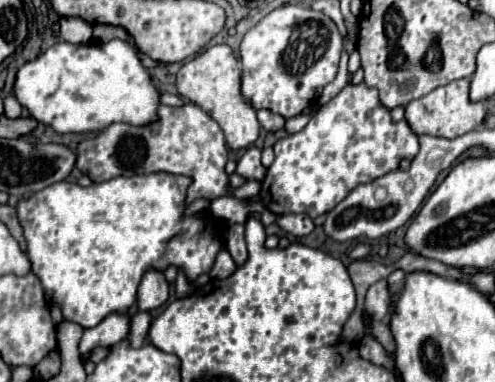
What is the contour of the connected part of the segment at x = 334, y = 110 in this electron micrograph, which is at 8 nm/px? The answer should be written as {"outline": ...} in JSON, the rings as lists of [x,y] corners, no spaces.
{"outline":[[[348,83],[300,133],[278,139],[274,153],[276,159],[260,189],[262,205],[276,215],[306,213],[316,219],[334,209],[356,185],[386,175],[400,159],[412,159],[418,153],[418,137],[406,121],[398,125],[390,121],[390,111],[380,105],[376,89]]]}

